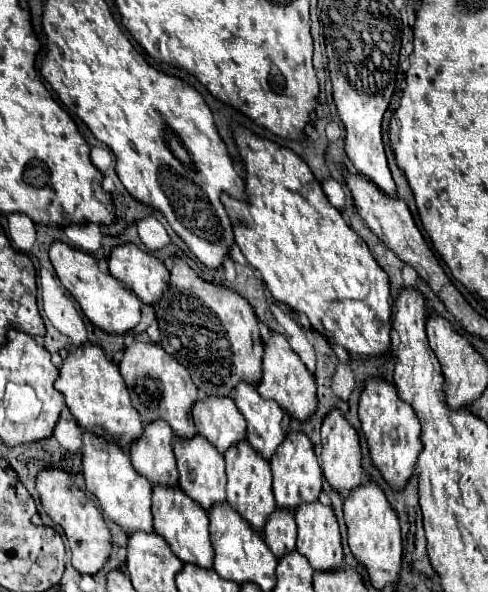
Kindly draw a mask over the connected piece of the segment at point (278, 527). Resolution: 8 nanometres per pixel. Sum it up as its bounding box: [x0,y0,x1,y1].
[264,509,296,559]

